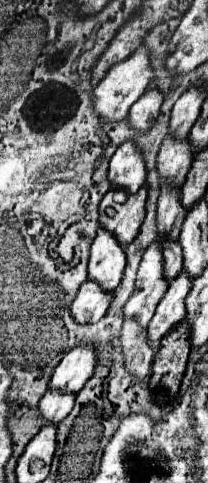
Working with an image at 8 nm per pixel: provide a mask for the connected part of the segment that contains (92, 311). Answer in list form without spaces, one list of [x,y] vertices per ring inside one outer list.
[[[88,280],[80,286],[76,300],[72,302],[72,316],[80,324],[98,322],[106,316],[110,302],[114,300],[114,294],[108,290],[102,290],[96,282]]]

